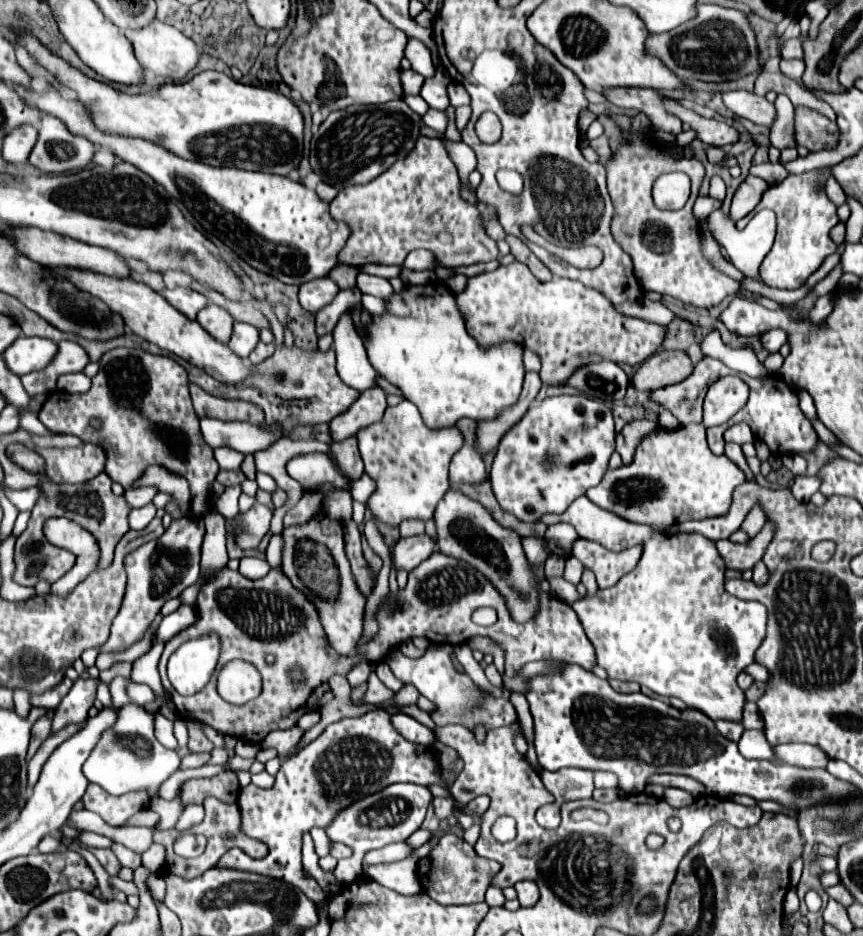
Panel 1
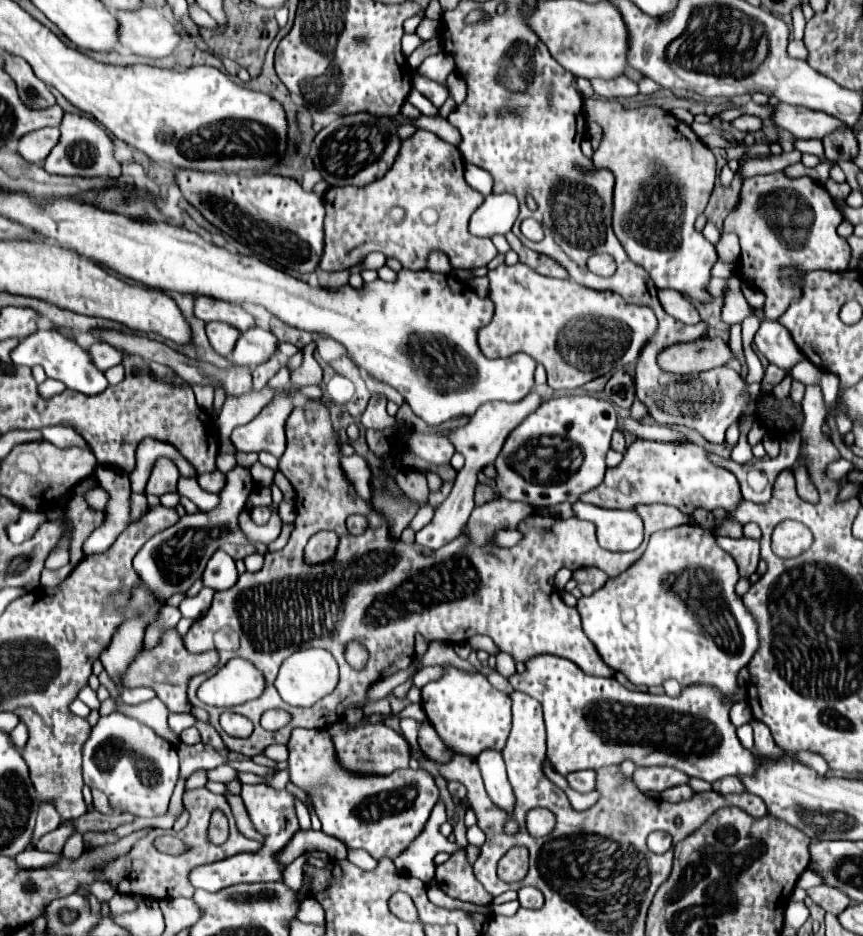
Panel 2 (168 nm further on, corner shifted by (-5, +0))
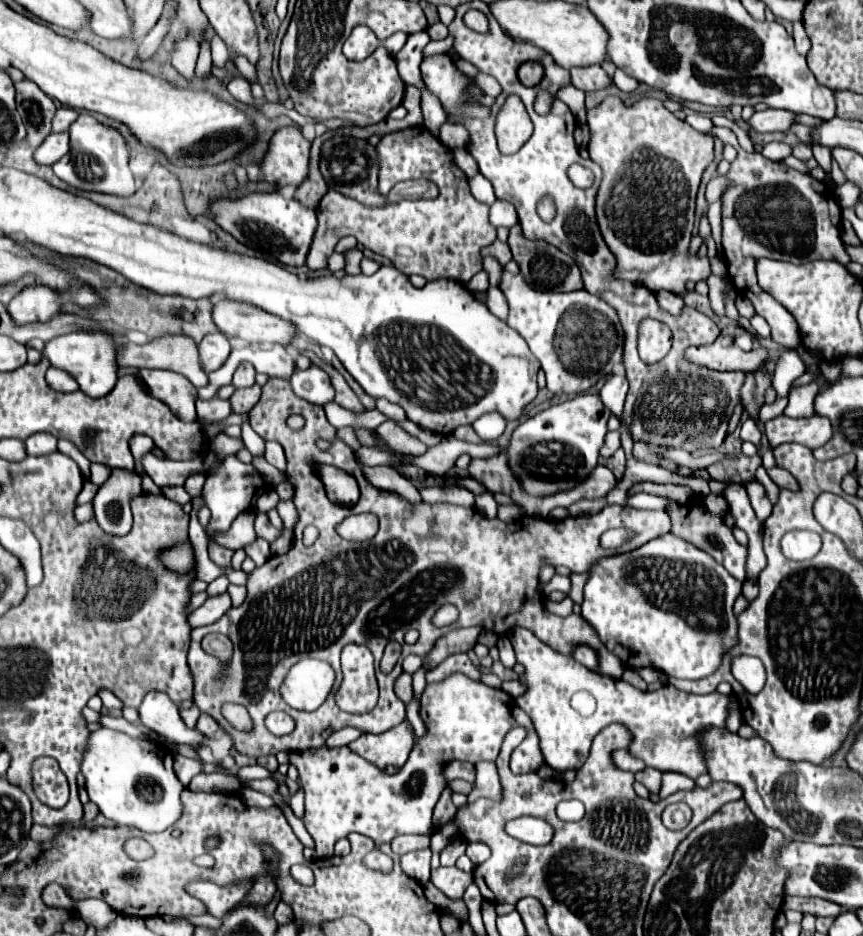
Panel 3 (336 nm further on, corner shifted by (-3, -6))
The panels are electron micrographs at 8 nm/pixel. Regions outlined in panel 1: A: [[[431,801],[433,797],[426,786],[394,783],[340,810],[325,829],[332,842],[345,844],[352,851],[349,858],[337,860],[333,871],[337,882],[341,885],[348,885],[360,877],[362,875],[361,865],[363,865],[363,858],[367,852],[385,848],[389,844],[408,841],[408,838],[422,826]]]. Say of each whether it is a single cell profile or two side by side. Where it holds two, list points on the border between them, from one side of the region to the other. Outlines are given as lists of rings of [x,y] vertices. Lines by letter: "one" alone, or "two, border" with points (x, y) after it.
A: one

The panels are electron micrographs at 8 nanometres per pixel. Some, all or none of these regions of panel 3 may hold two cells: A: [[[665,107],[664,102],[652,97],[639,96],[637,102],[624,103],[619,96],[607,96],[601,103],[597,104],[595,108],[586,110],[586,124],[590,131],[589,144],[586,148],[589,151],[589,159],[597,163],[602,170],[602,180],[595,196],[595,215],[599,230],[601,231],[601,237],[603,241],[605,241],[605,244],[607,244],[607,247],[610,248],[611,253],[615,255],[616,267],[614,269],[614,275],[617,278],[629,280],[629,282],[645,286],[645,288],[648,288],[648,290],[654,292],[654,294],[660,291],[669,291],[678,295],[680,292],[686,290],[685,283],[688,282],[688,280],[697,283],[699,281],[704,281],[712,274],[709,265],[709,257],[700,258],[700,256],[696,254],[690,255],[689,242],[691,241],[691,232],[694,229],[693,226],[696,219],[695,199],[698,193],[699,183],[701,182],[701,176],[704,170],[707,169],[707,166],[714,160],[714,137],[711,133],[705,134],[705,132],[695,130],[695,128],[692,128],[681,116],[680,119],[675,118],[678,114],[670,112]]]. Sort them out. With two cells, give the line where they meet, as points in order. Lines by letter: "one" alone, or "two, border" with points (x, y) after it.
A: one

